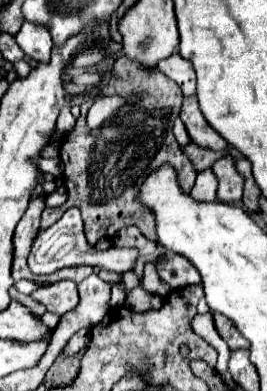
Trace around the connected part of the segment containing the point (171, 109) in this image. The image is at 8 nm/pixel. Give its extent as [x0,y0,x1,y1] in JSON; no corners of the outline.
[54,57,196,245]

